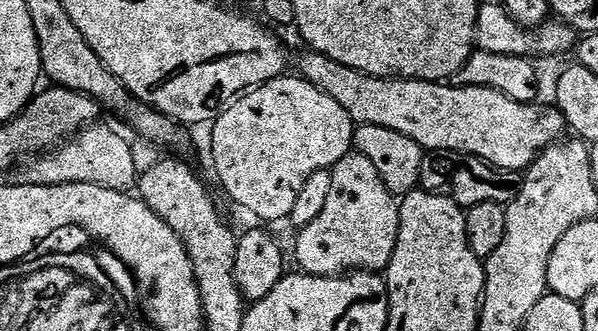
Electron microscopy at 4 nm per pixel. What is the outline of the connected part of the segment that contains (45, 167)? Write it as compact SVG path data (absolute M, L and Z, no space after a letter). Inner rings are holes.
M104 123L81 129L67 143L59 146L55 151L49 152L43 159L33 161L36 162L29 169L21 168L19 170L19 173L21 172L19 180L25 185L90 183L119 193L135 190L138 185L132 141L124 138L120 133L115 133L112 129L107 129ZM44 159L45 161L40 161Z

